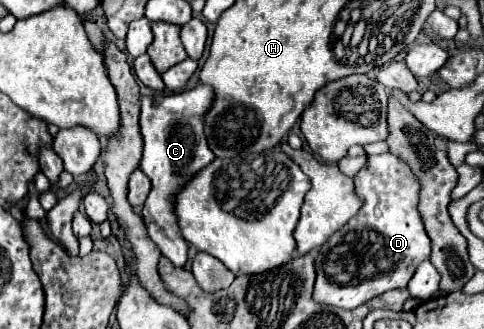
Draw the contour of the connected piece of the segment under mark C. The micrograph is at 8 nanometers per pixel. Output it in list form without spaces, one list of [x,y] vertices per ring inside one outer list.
[[[198,85],[190,91],[174,93],[174,95],[154,95],[142,97],[140,111],[140,131],[144,139],[144,153],[140,161],[140,169],[152,181],[152,191],[144,203],[142,219],[148,231],[148,237],[156,243],[160,253],[172,261],[174,267],[184,267],[188,259],[188,243],[184,235],[180,235],[180,227],[176,223],[176,201],[174,197],[184,185],[196,177],[208,163],[212,163],[214,153],[208,149],[206,137],[200,135],[200,123],[204,113],[210,109],[212,89],[206,85]]]

